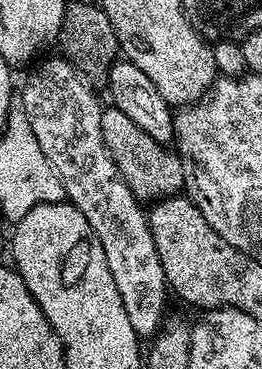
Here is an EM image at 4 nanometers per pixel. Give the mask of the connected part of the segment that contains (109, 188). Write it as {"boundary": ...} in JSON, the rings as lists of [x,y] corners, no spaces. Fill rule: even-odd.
{"boundary":[[[58,56],[58,58],[52,58],[42,63],[28,78],[23,90],[22,90],[22,104],[21,109],[27,114],[28,121],[34,136],[38,141],[38,146],[42,146],[42,154],[46,154],[46,158],[50,162],[50,166],[54,166],[54,170],[58,174],[58,178],[64,183],[65,197],[72,203],[75,208],[82,210],[83,216],[86,218],[86,222],[90,222],[91,228],[96,235],[96,241],[102,242],[102,250],[106,254],[105,264],[110,266],[110,274],[112,275],[112,284],[118,286],[118,294],[122,298],[122,306],[126,306],[126,318],[128,324],[134,326],[134,334],[137,338],[155,337],[156,333],[160,331],[165,319],[166,313],[164,313],[164,307],[168,304],[168,296],[170,297],[170,289],[166,282],[166,274],[162,270],[162,262],[158,258],[158,250],[154,246],[154,238],[152,237],[152,231],[148,225],[148,218],[145,209],[142,207],[141,201],[137,200],[136,195],[130,190],[130,186],[124,181],[123,174],[118,170],[118,166],[114,162],[114,158],[108,153],[108,147],[106,146],[105,136],[102,134],[101,114],[103,112],[103,105],[100,104],[95,92],[90,88],[91,84],[80,72],[78,68],[72,62],[65,57]]]}

